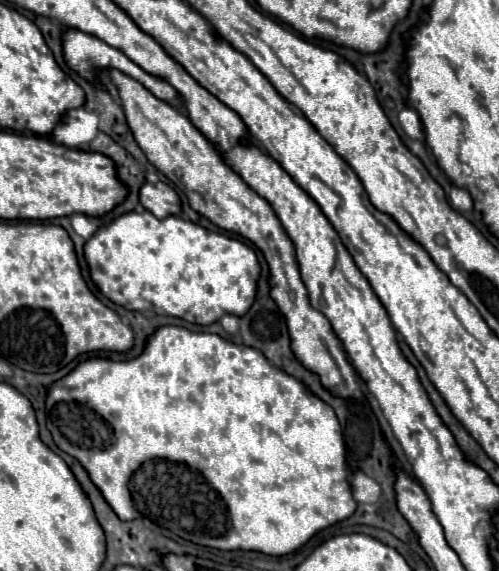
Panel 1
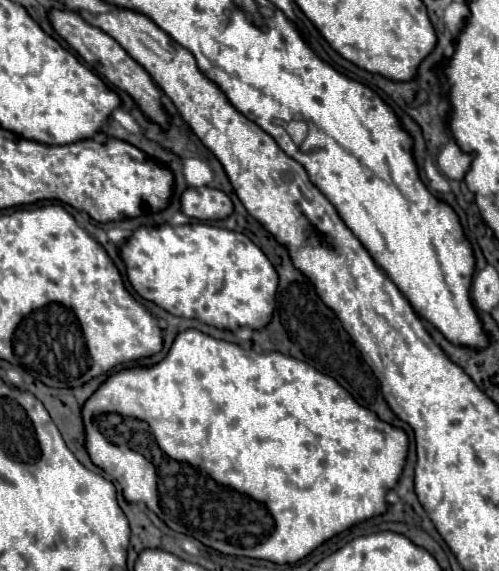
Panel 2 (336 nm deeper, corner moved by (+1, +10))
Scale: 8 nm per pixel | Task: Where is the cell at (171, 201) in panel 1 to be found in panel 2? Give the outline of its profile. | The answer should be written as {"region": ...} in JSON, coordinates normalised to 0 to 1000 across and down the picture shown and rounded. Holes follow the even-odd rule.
{"region":[[[375,329],[363,340],[363,371],[395,385],[439,385],[467,371],[459,343],[431,329]]]}

